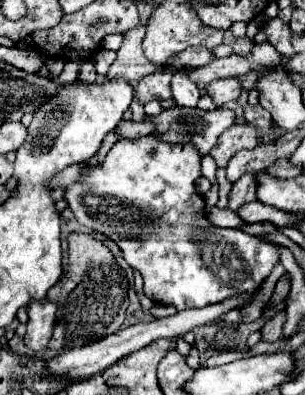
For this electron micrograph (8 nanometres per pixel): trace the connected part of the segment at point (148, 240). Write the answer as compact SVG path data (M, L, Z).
M155 136L117 140L99 166L83 168L81 178L65 188L65 202L77 222L109 236L121 248L127 264L141 272L145 296L155 304L175 306L177 310L205 308L237 294L255 294L279 262L279 248L273 244L261 242L257 236L243 234L237 228L217 228L209 224L205 200L195 190L195 180L201 176L201 158L203 154L193 142L171 144Z

